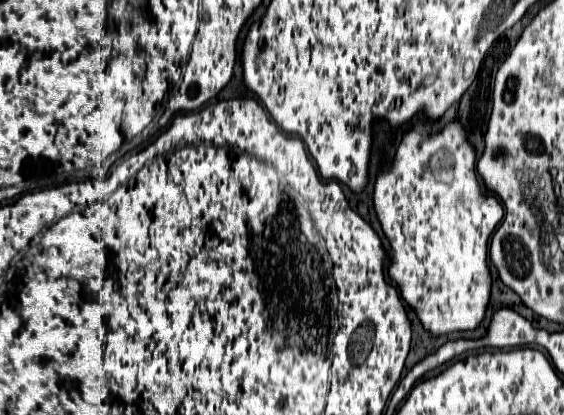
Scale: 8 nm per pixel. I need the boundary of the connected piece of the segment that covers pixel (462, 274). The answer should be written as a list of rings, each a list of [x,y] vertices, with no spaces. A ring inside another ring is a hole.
[[[452,122],[438,134],[430,134],[420,126],[408,130],[396,146],[392,166],[380,170],[376,178],[374,208],[392,246],[392,264],[388,272],[392,280],[398,282],[402,298],[416,310],[422,326],[436,336],[456,330],[474,330],[482,322],[490,300],[492,282],[488,270],[488,238],[502,220],[504,210],[496,196],[488,196],[480,190],[474,170],[474,150],[468,146],[468,142],[464,142],[464,130],[460,130],[460,124]],[[440,150],[454,156],[454,178],[450,184],[436,180],[430,170],[430,160]]]

